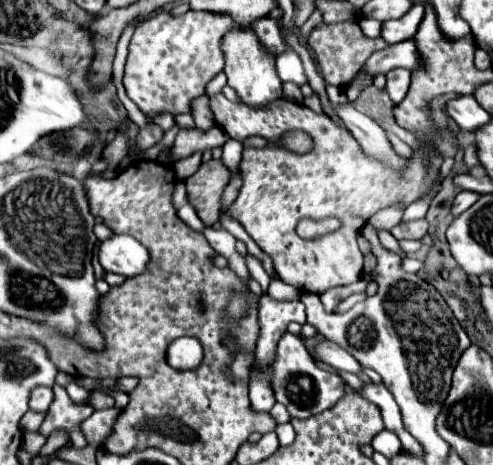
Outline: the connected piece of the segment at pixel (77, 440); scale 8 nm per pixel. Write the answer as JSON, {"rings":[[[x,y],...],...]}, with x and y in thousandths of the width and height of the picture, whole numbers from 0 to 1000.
{"rings":[[[108,828],[108,845],[112,845],[112,862],[95,880],[91,905],[87,905],[79,927],[87,927],[87,935],[99,935],[108,923],[136,923],[140,944],[144,944],[152,966],[176,961],[176,948],[172,948],[168,931],[160,927],[160,910],[168,901],[176,901],[193,880],[185,871],[176,871],[176,867],[172,871],[152,871],[140,858],[132,832]]]}

